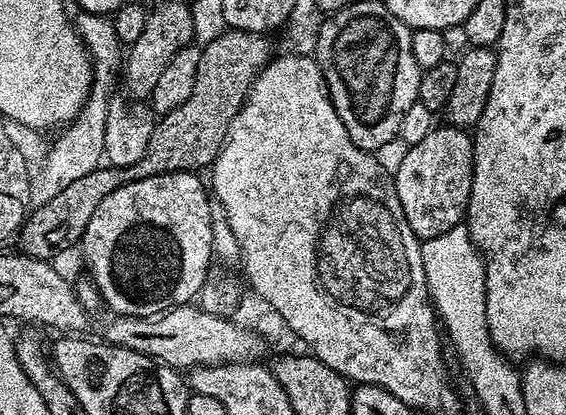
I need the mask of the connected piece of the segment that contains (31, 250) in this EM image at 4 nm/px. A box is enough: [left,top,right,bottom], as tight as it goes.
[17,28,273,260]

